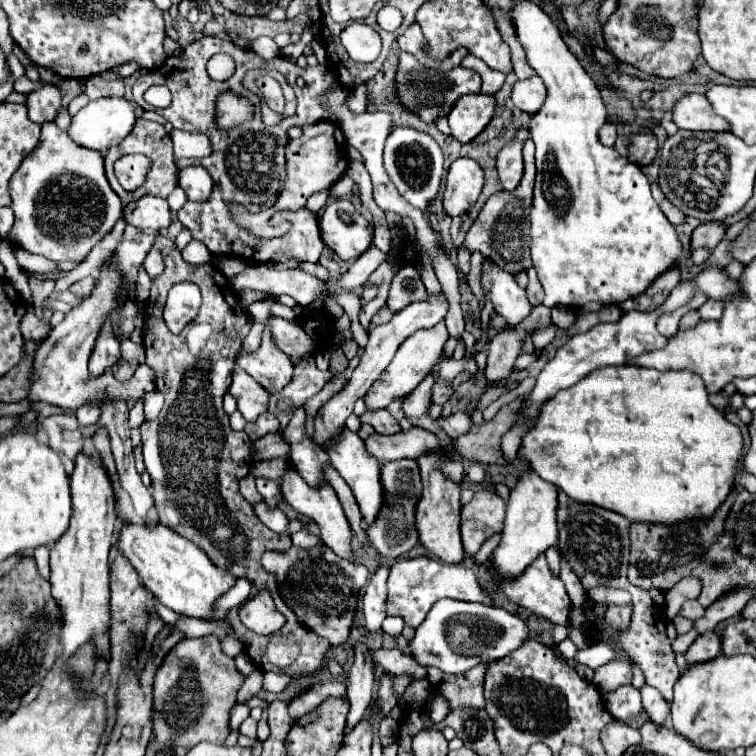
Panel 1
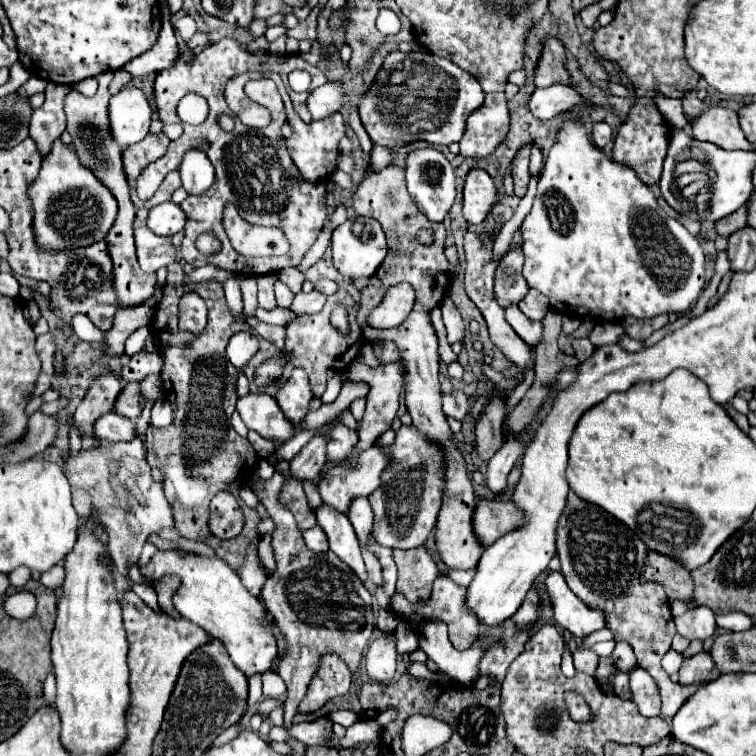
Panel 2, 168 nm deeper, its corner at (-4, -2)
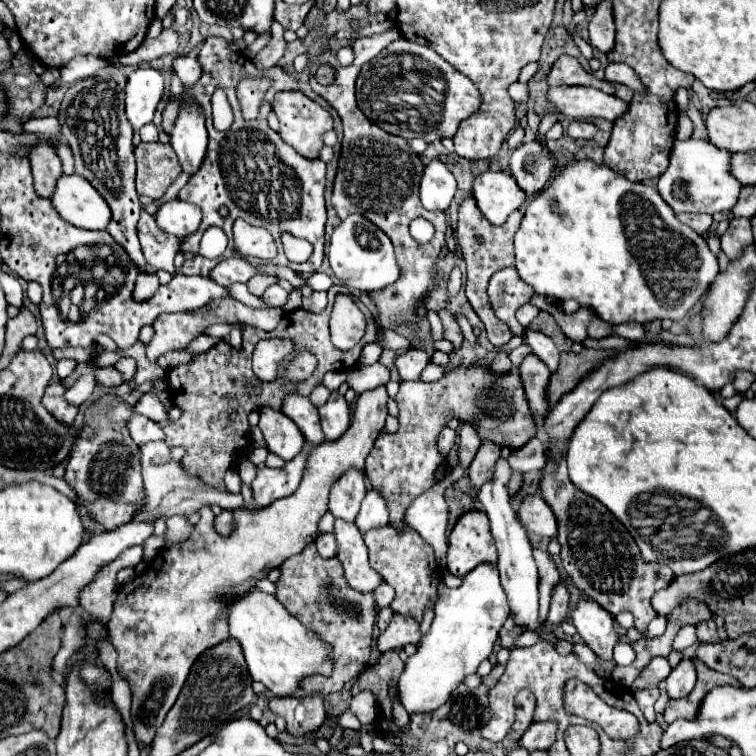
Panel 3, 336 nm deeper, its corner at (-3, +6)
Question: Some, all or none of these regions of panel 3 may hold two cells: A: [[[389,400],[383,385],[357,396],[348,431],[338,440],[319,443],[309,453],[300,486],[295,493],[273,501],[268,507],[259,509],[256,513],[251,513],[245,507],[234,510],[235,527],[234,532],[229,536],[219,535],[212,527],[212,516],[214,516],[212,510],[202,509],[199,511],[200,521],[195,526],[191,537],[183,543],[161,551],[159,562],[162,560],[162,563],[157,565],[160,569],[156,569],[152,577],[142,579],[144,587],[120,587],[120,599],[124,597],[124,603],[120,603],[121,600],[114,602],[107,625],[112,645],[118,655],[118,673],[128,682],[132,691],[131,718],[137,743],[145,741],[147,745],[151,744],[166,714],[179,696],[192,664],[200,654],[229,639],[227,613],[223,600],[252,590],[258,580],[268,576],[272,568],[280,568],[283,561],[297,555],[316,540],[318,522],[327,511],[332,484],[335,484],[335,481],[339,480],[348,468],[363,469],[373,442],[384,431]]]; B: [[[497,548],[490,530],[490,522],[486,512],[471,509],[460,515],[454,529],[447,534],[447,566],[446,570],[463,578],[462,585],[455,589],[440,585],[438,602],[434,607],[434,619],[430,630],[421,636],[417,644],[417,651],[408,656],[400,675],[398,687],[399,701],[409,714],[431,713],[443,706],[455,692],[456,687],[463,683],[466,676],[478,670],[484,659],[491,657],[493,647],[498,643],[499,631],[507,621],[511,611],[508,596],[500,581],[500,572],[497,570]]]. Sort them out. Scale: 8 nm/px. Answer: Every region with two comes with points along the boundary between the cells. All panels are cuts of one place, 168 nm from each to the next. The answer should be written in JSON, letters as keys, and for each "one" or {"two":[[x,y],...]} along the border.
{"A":"one","B":{"two":[[495,563],[489,561],[480,562],[462,577]]}}

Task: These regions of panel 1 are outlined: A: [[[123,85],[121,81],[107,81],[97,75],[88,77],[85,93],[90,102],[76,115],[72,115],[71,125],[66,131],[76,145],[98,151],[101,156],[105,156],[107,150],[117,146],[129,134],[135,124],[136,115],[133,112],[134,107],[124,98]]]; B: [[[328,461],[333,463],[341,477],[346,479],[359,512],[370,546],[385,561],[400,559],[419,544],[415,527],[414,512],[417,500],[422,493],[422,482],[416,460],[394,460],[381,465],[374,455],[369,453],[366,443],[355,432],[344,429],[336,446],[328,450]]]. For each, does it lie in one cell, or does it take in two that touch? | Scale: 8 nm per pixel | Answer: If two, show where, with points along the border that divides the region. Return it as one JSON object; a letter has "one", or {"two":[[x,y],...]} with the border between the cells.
{"A":{"two":[[123,98],[119,96],[102,96],[90,101]]},"B":{"two":[[382,465],[380,479],[385,492],[383,506],[375,521],[366,527]]}}

